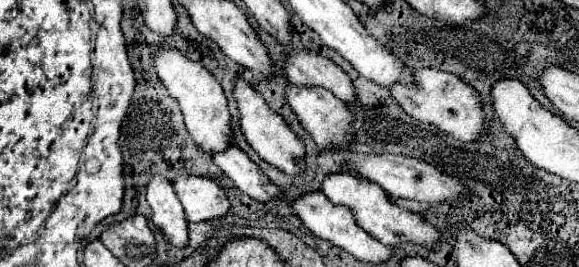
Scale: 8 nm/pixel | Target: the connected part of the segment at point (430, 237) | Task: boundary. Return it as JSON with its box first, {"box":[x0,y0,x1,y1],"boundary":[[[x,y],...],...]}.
{"box":[321,172,441,248],"boundary":[[[349,172],[327,174],[327,178],[323,180],[323,186],[321,186],[321,192],[327,196],[329,202],[333,202],[337,206],[347,206],[351,210],[351,214],[355,216],[355,222],[359,224],[359,228],[363,228],[367,234],[371,234],[375,240],[379,240],[385,246],[393,246],[399,242],[417,242],[427,248],[435,248],[435,244],[441,236],[419,214],[415,214],[411,210],[403,210],[403,208],[395,206],[393,202],[389,202],[387,194],[377,184],[351,176]]]}

